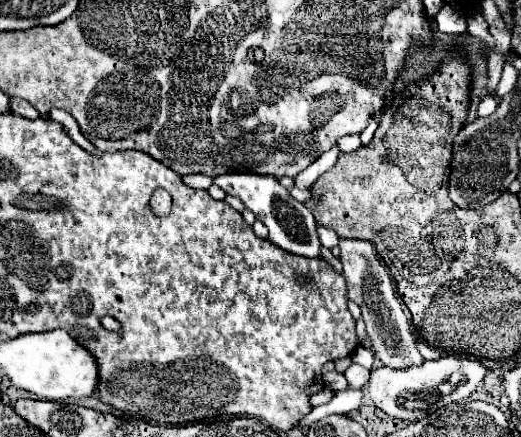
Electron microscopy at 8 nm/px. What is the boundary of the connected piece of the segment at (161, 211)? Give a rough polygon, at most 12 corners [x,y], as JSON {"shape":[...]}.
{"shape":[[165,190],[153,192],[149,205],[155,215],[171,211],[172,198]]}

